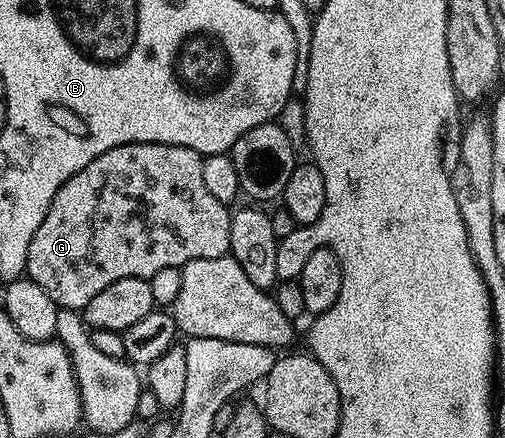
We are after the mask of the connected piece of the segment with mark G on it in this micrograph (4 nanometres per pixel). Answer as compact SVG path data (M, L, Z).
M134 142L109 148L109 152L85 164L81 172L69 176L69 180L57 188L57 196L53 196L53 204L49 204L45 220L41 220L41 228L37 228L33 240L29 240L26 277L41 284L62 309L82 312L93 296L98 296L116 280L149 280L153 272L161 272L161 268L182 268L193 260L228 257L232 211L228 203L216 200L205 188L201 173L203 159L204 155L193 148L177 144Z

